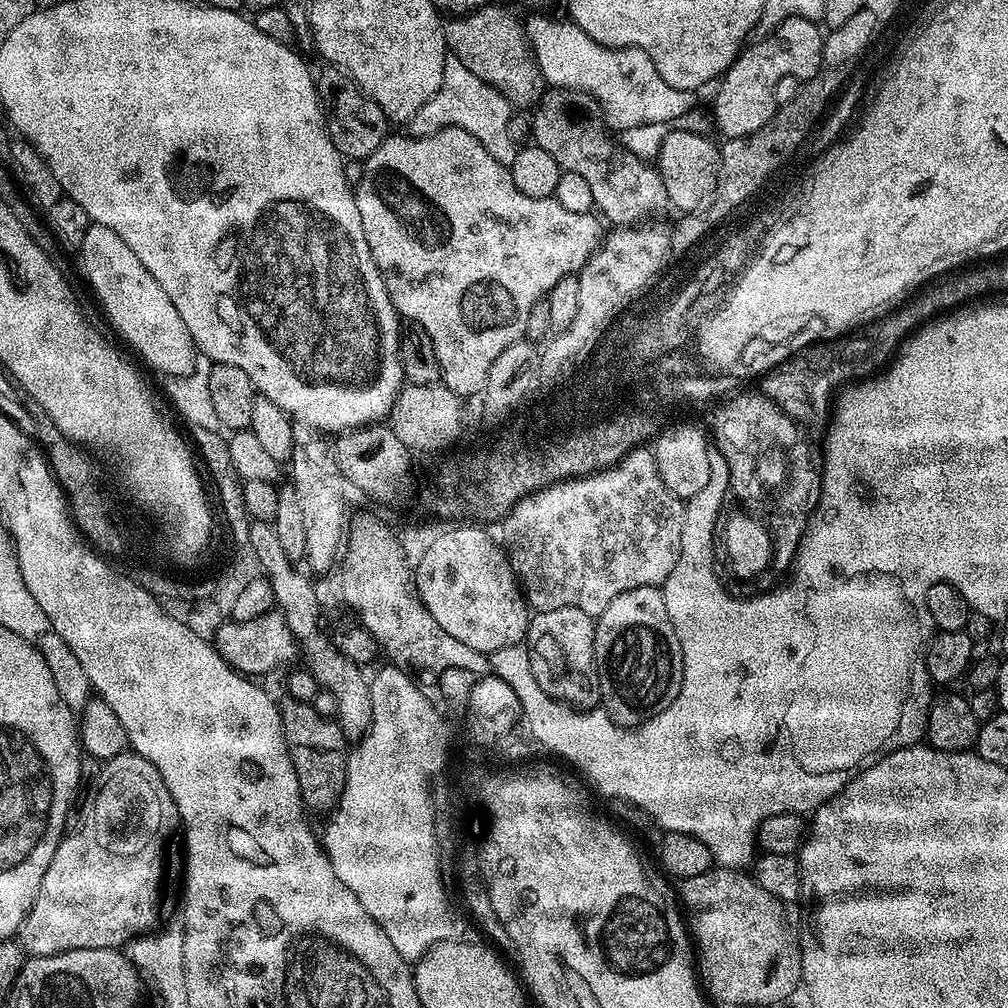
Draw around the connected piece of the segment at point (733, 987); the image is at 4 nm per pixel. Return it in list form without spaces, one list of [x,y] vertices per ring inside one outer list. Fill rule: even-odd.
[[[713,867],[707,872],[683,881],[679,887],[680,896],[684,899],[683,907],[690,921],[690,936],[694,941],[695,955],[698,957],[698,976],[702,981],[703,991],[720,1004],[784,1002],[785,993],[795,990],[797,964],[793,945],[798,940],[797,933],[795,931],[792,933],[792,928],[788,925],[788,912],[784,909],[787,908],[785,901],[770,894],[770,890],[762,890],[760,883],[747,871],[735,868]]]

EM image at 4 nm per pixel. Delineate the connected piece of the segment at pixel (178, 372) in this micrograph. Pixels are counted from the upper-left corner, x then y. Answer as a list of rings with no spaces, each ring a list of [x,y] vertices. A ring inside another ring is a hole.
[[[89,223],[78,256],[84,263],[84,276],[93,294],[100,299],[109,322],[124,335],[125,342],[136,348],[137,354],[150,367],[164,372],[165,377],[191,375],[198,363],[198,349],[192,342],[190,330],[186,330],[182,314],[178,314],[174,302],[170,302],[154,274],[138,262],[138,254],[134,254],[114,230]]]

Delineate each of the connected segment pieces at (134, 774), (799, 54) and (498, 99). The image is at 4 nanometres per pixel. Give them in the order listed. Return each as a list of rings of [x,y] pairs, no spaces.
[[[126,750],[114,758],[103,761],[98,778],[90,786],[89,792],[92,793],[88,796],[88,805],[84,808],[84,817],[81,818],[80,825],[73,832],[71,829],[56,847],[54,858],[42,878],[42,886],[38,890],[34,906],[28,911],[20,927],[18,943],[29,957],[62,954],[70,950],[119,949],[127,945],[137,934],[147,933],[157,927],[156,919],[160,916],[160,883],[164,880],[164,851],[168,848],[168,839],[171,838],[172,831],[175,828],[177,831],[178,828],[176,807],[170,798],[170,790],[166,790],[158,770],[154,770],[154,766],[146,762],[146,758],[142,758],[137,752]]]
[[[795,16],[786,18],[770,36],[757,39],[754,42],[757,44],[749,43],[718,80],[716,124],[725,132],[723,135],[728,138],[749,136],[762,130],[778,107],[774,98],[778,78],[798,74],[801,81],[810,80],[825,67],[824,37],[817,21]]]
[[[449,55],[438,94],[412,116],[410,132],[414,136],[433,136],[446,128],[461,128],[474,134],[498,162],[511,166],[518,151],[518,143],[512,137],[512,111],[513,105],[500,89],[474,74],[458,57]]]

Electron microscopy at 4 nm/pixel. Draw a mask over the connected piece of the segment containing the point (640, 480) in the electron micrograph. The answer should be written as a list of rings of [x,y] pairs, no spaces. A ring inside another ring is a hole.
[[[641,446],[610,468],[563,480],[518,501],[501,520],[489,523],[486,531],[503,548],[529,609],[545,612],[574,606],[596,618],[626,590],[663,585],[686,543],[682,534],[685,507],[685,501],[662,482],[651,447]]]

